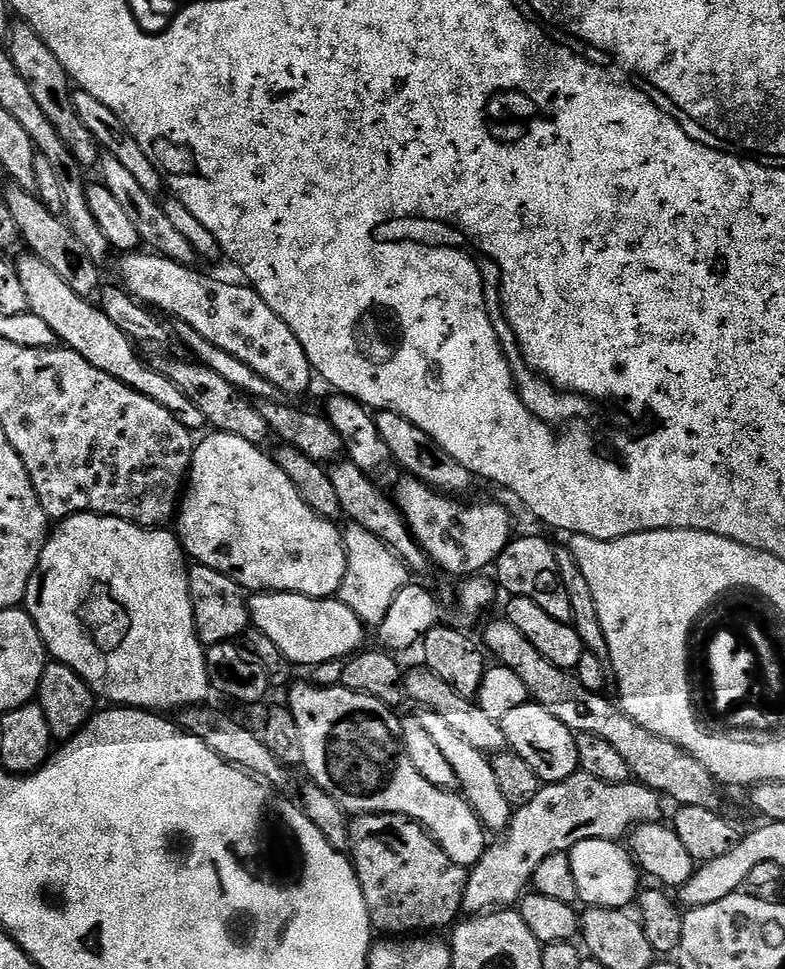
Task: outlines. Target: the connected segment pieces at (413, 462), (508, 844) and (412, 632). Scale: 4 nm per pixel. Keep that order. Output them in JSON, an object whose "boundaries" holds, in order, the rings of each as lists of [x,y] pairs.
{"boundaries":[[[[376,412],[375,417],[378,434],[382,434],[386,446],[390,446],[393,461],[397,465],[400,463],[405,468],[403,471],[407,475],[430,486],[435,492],[442,492],[453,498],[463,497],[465,495],[463,492],[471,490],[472,483],[474,483],[472,472],[466,470],[466,466],[462,466],[462,462],[450,458],[450,454],[446,454],[446,450],[442,450],[442,446],[438,446],[438,442],[434,442],[434,438],[430,438],[430,434],[426,434],[426,430],[418,430],[418,426],[414,426],[414,422],[402,418],[402,414]]],[[[579,770],[562,782],[543,785],[540,792],[534,794],[534,802],[513,811],[508,828],[497,839],[500,841],[497,844],[496,841],[489,843],[480,861],[469,871],[463,911],[469,917],[474,917],[486,912],[508,910],[519,905],[522,897],[529,891],[532,875],[534,870],[538,870],[542,858],[550,858],[550,854],[559,852],[569,853],[578,842],[587,840],[623,841],[636,825],[655,824],[661,819],[660,803],[662,803],[660,793],[645,784],[639,782],[607,784],[598,782],[598,778]]],[[[486,574],[467,577],[461,584],[463,586],[456,598],[456,604],[448,610],[432,593],[416,585],[416,582],[410,582],[398,592],[386,612],[386,618],[378,626],[377,632],[383,643],[381,645],[387,651],[400,654],[400,651],[408,650],[414,645],[417,647],[423,641],[425,634],[439,624],[447,624],[448,627],[460,631],[472,629],[482,614],[495,602],[500,590],[495,579]]]]}

